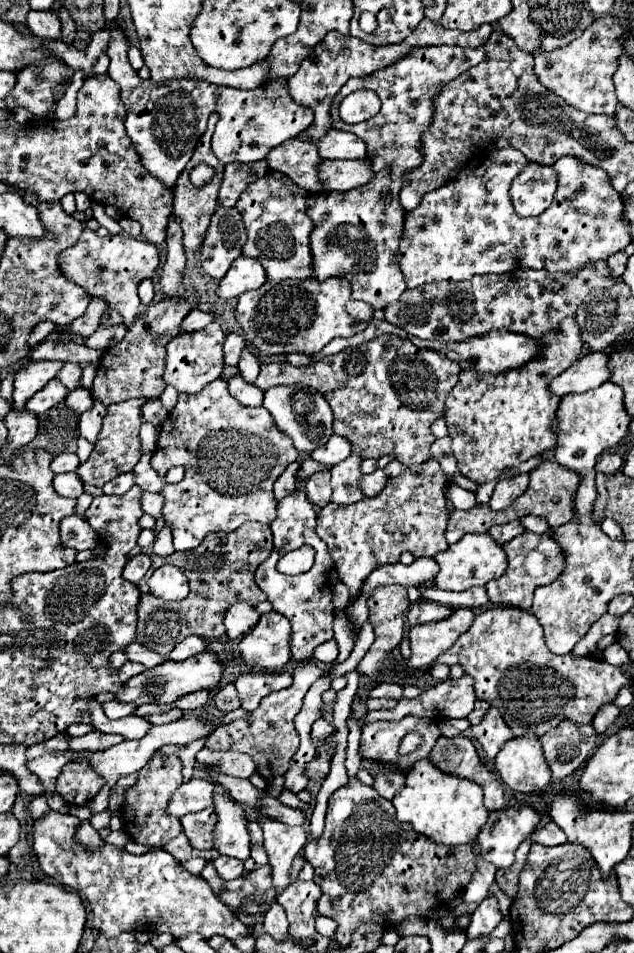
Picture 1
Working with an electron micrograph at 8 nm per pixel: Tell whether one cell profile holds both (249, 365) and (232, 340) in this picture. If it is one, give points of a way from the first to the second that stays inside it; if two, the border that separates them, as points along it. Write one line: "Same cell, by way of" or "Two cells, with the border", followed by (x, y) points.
Two cells, with the border (237, 367), (237, 364), (241, 359), (242, 351), (249, 348)

